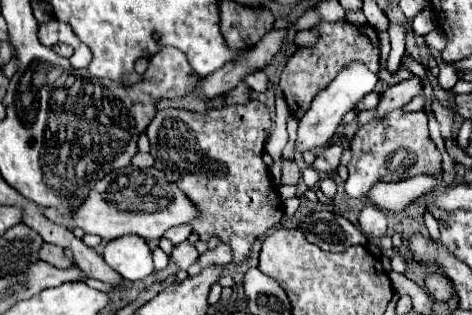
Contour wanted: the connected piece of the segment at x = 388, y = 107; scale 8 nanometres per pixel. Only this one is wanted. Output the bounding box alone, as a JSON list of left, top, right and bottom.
[376,77,424,119]

